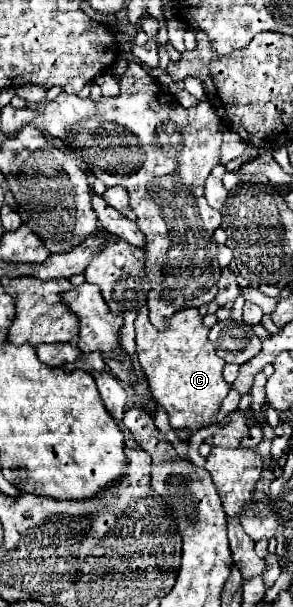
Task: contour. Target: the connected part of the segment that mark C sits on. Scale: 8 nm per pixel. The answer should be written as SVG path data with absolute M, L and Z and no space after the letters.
M147 305L141 307L139 311L135 320L136 353L139 364L149 380L151 394L167 410L173 430L187 428L189 432L197 432L199 428L203 428L207 424L207 420L211 416L215 416L219 412L221 400L229 394L229 384L223 380L225 360L217 356L215 346L209 342L209 338L207 338L209 328L203 326L203 318L197 312L197 308L187 308L187 310L175 312L167 322L167 330L157 330L151 326Z

